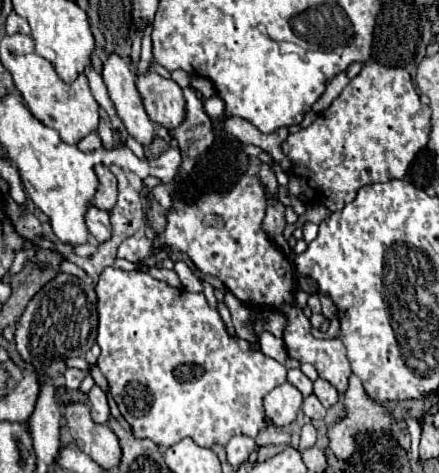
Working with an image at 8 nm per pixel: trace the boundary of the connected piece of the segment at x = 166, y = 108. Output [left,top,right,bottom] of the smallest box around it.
[136,70,186,130]

